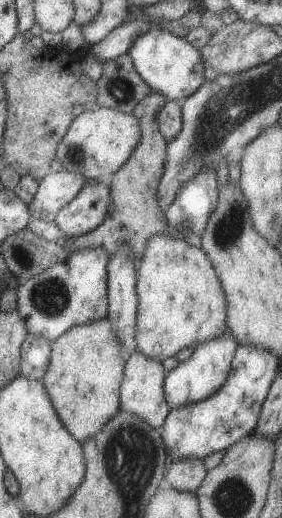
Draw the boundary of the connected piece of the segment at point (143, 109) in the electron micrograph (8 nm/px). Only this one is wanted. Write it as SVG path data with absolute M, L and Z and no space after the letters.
M151 91L141 102L137 103L132 114L139 120L142 132L141 142L129 156L125 166L109 179L112 203L115 206L113 212L109 213L97 228L79 238L73 238L73 240L68 238L65 246L62 247L67 248L71 253L84 248L103 249L109 256L113 256L115 252L121 252L123 248L129 248L133 252L135 262L139 264L145 254L145 246L147 246L149 238L155 234L166 233L168 223L166 212L161 208L161 202L159 202L159 189L168 142L161 134L158 112L167 101L162 94Z

